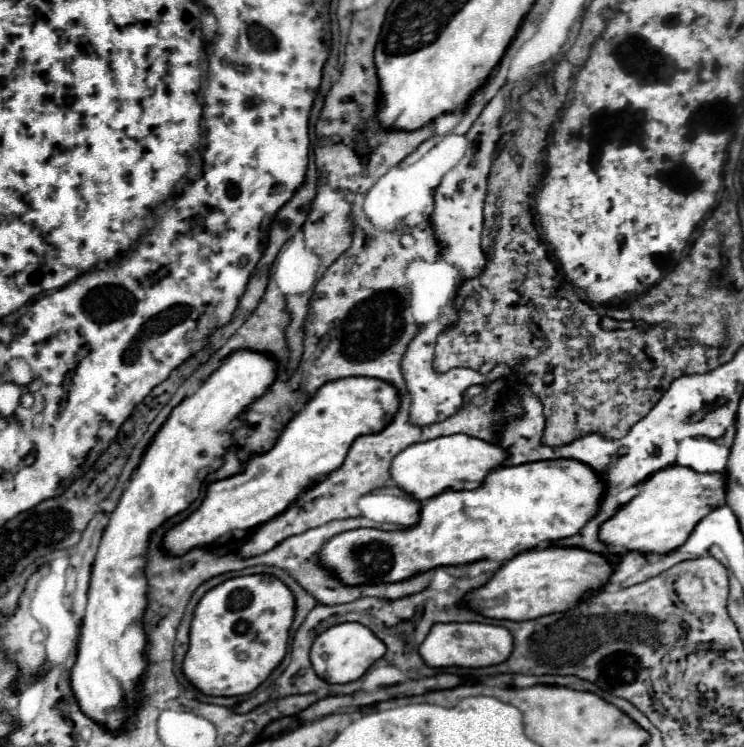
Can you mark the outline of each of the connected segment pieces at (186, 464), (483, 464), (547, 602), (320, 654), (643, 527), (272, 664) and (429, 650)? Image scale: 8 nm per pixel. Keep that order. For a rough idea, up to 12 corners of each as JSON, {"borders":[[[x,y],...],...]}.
{"borders":[[[232,353],[174,407],[110,515],[72,689],[110,731],[146,671],[150,533],[198,497],[276,379]],[[468,435],[414,443],[390,479],[426,501],[474,489],[508,453]],[[576,547],[530,549],[460,603],[526,621],[576,607],[612,565]],[[360,623],[316,637],[310,661],[328,683],[350,683],[386,653]],[[656,471],[598,539],[666,555],[726,501],[726,477]],[[276,577],[220,583],[194,609],[186,679],[254,691],[286,655]],[[438,623],[420,657],[430,667],[488,667],[510,657],[508,629]]]}

